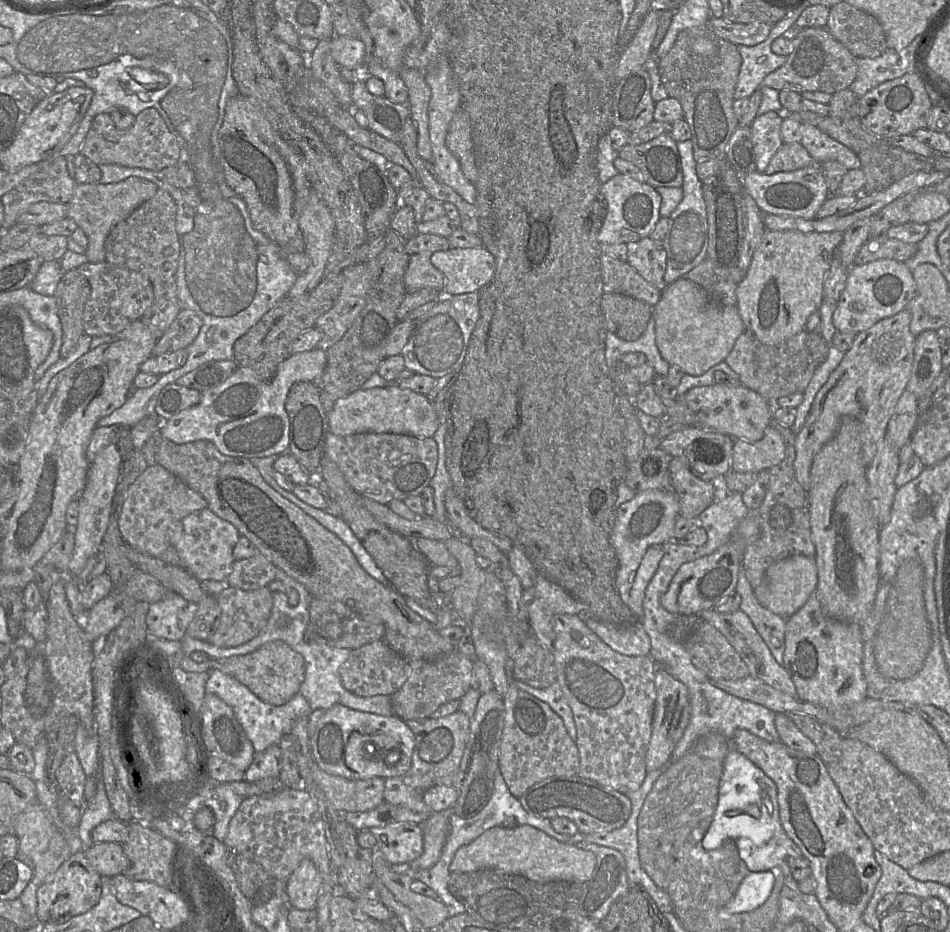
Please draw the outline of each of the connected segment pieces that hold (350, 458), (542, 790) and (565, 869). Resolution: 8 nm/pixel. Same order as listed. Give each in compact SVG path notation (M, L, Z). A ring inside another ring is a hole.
M329 432L323 455L339 467L357 493L387 505L394 499L403 501L410 496L420 496L430 485L436 471L438 448L433 437L419 438L392 433L339 436Z
M578 775L549 777L530 787L519 800L533 816L570 819L578 827L579 834L606 833L618 829L626 823L632 811L626 794Z
M522 824L508 828L496 826L486 830L471 843L461 846L449 866L450 872L473 872L490 868L522 875L530 880L586 882L594 872L596 856L578 847L549 836L531 825Z

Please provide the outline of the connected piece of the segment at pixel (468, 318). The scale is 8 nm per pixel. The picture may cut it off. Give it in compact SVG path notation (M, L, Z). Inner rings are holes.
M478 292L444 296L424 315L413 322L413 331L401 355L407 370L436 379L459 373L464 362L472 331L479 318Z

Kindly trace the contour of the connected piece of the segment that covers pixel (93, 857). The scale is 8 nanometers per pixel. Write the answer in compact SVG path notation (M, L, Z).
M94 843L91 847L82 851L101 876L113 877L122 874L129 867L129 859L121 843Z

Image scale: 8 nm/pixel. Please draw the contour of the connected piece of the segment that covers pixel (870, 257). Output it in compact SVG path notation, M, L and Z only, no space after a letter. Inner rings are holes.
M882 234L871 237L855 256L854 265L863 265L879 259L893 259L905 262L917 251L917 243L906 243Z

